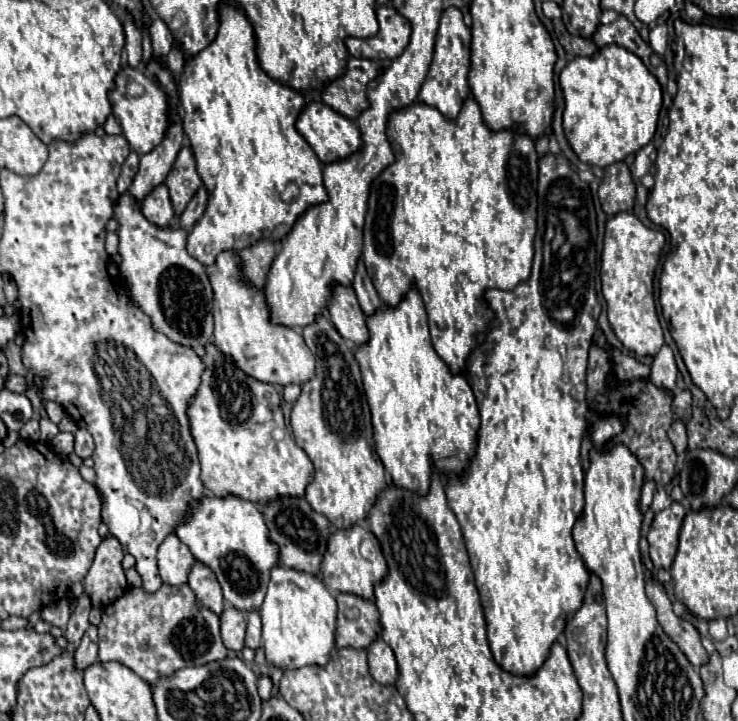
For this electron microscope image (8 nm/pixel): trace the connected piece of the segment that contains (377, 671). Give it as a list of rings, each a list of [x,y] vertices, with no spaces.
[[[375,640],[371,648],[367,648],[367,654],[369,654],[371,676],[383,686],[395,684],[399,678],[399,668],[393,650],[383,640]]]

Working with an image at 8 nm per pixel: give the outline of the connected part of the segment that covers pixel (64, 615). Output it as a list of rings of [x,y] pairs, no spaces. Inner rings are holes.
[[[61,599],[51,606],[46,606],[40,612],[41,619],[51,622],[53,626],[65,629],[70,618],[70,606],[66,599]]]

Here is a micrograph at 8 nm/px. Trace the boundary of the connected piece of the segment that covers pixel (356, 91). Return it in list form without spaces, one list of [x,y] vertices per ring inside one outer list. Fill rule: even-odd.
[[[349,56],[349,64],[347,64],[347,72],[339,78],[339,80],[333,80],[325,90],[323,90],[323,102],[333,108],[335,112],[343,114],[345,118],[349,120],[357,120],[359,114],[363,110],[367,110],[367,84],[371,80],[375,80],[375,76],[379,76],[383,72],[383,64],[377,62],[377,60],[359,60],[359,58],[353,58]]]

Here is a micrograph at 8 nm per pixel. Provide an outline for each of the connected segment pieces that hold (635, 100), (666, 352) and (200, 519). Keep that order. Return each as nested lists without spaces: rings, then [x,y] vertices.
[[[609,44],[593,56],[573,58],[561,70],[559,84],[565,96],[565,136],[581,162],[605,168],[651,142],[661,110],[661,86],[627,48]]]
[[[663,344],[663,348],[653,356],[649,380],[659,388],[675,390],[675,378],[677,378],[677,364],[673,352],[667,344]]]
[[[207,496],[189,506],[189,520],[181,524],[175,534],[191,550],[195,560],[205,564],[217,576],[227,604],[241,612],[255,612],[261,608],[271,570],[279,566],[281,550],[279,544],[269,538],[263,512],[253,502],[239,500],[237,496]]]

